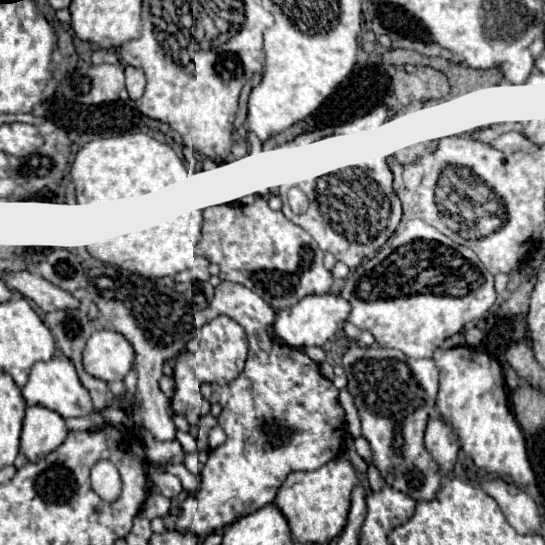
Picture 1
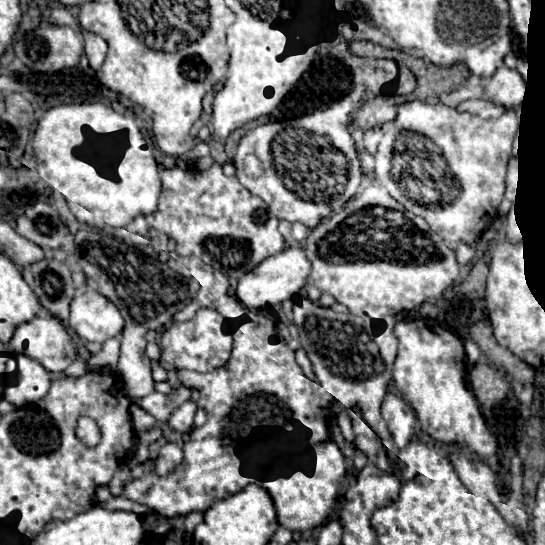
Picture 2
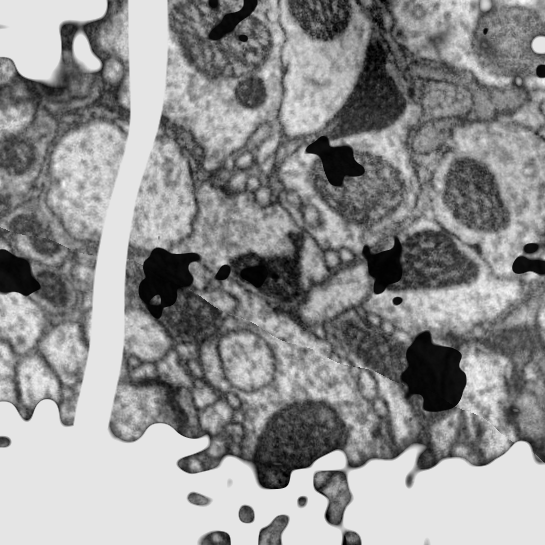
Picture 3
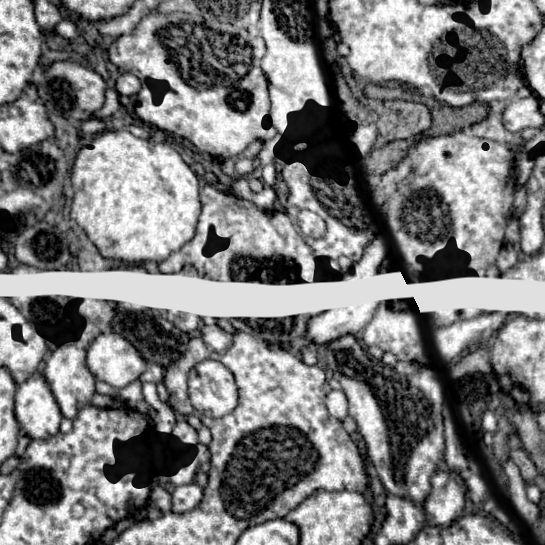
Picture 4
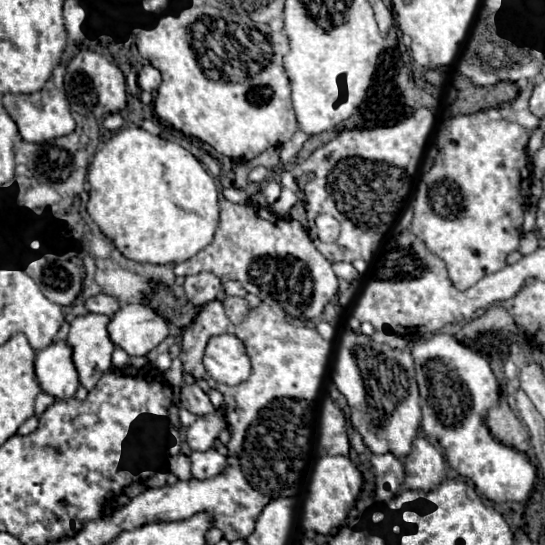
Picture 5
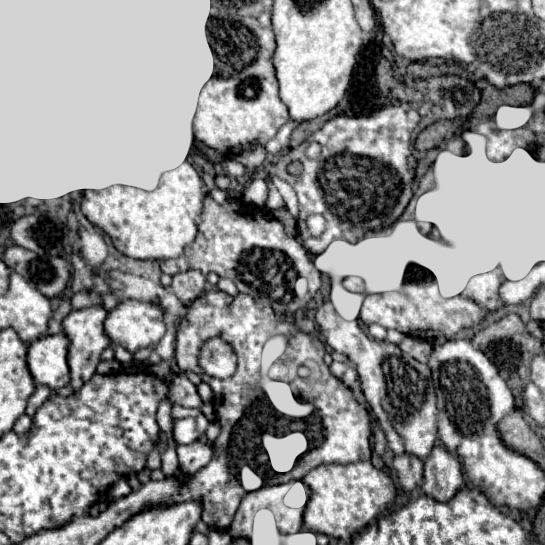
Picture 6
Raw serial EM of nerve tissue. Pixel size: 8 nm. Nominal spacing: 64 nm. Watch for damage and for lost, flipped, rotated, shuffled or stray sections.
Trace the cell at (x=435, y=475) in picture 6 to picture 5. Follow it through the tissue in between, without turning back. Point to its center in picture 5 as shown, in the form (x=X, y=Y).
(x=424, y=467)

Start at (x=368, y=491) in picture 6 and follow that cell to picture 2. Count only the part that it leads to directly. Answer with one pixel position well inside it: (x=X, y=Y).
(x=304, y=488)

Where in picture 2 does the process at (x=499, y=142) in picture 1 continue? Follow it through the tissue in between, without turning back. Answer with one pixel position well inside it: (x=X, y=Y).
(x=485, y=110)

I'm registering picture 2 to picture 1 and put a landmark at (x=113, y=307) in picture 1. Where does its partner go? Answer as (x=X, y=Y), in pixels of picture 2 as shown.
(x=96, y=271)

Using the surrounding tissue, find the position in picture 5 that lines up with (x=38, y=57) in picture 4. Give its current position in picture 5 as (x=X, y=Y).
(x=64, y=50)

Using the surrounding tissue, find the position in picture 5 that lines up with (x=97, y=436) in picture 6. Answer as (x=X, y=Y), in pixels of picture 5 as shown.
(x=107, y=439)

